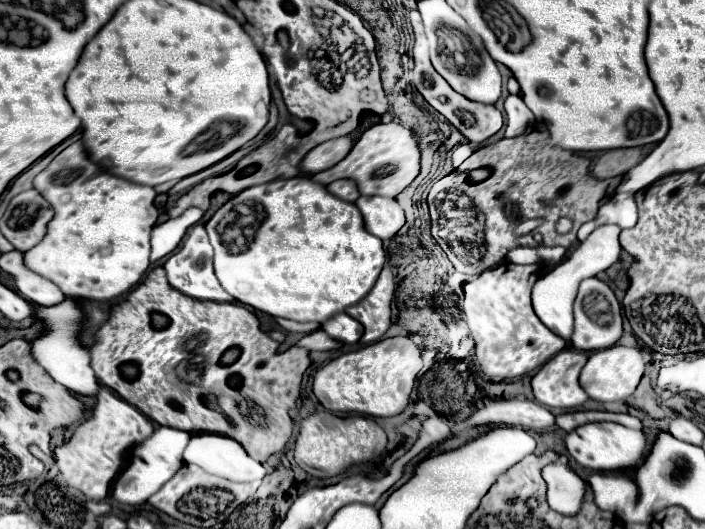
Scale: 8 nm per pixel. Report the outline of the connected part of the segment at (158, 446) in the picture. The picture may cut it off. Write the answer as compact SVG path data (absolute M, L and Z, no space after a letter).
M156 427L148 439L144 439L138 447L134 447L134 455L126 471L114 481L112 497L118 503L126 505L142 505L152 497L183 464L183 451L187 446L191 434L170 427Z

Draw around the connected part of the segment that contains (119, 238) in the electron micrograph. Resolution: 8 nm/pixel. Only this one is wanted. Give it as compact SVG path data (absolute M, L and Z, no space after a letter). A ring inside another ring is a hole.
M80 141L66 147L52 163L36 175L34 189L54 207L54 219L48 223L48 233L30 251L24 253L24 263L30 271L50 279L66 297L88 299L88 301L108 301L128 289L132 289L146 269L150 267L150 231L158 221L158 209L154 207L156 191L148 185L130 183L122 177L92 171L92 161Z

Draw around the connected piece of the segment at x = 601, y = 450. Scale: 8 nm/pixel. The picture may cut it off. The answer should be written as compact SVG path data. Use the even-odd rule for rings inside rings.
M588 423L566 435L566 449L582 467L594 471L620 471L640 465L646 451L646 439L642 431L618 423Z

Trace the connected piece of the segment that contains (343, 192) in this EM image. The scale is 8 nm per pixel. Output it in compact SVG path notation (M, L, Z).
M338 179L338 181L330 183L326 189L328 189L334 197L338 197L338 199L342 199L342 201L352 201L352 203L354 203L354 201L360 197L360 193L358 193L358 189L356 189L356 183L350 181L350 179Z

